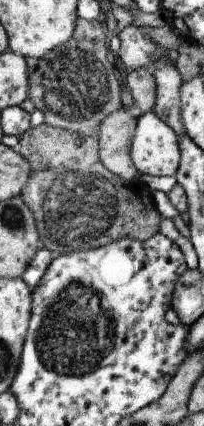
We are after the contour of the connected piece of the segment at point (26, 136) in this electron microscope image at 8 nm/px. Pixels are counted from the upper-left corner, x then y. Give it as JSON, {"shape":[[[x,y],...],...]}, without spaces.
{"shape":[[[43,122],[19,135],[18,141],[18,153],[28,162],[30,171],[26,184],[17,195],[32,212],[43,248],[52,254],[94,249],[125,237],[143,242],[158,232],[160,216],[153,205],[151,191],[141,181],[125,181],[110,173],[101,164],[97,154],[96,135],[83,136],[75,131],[52,127]]]}

